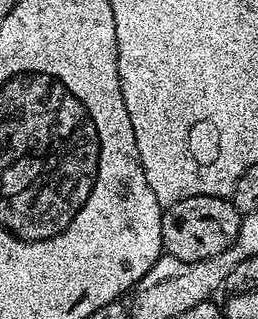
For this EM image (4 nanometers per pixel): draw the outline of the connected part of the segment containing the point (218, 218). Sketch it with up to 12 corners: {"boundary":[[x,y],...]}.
{"boundary":[[221,195],[162,213],[165,254],[204,261],[236,241],[242,215]]}

